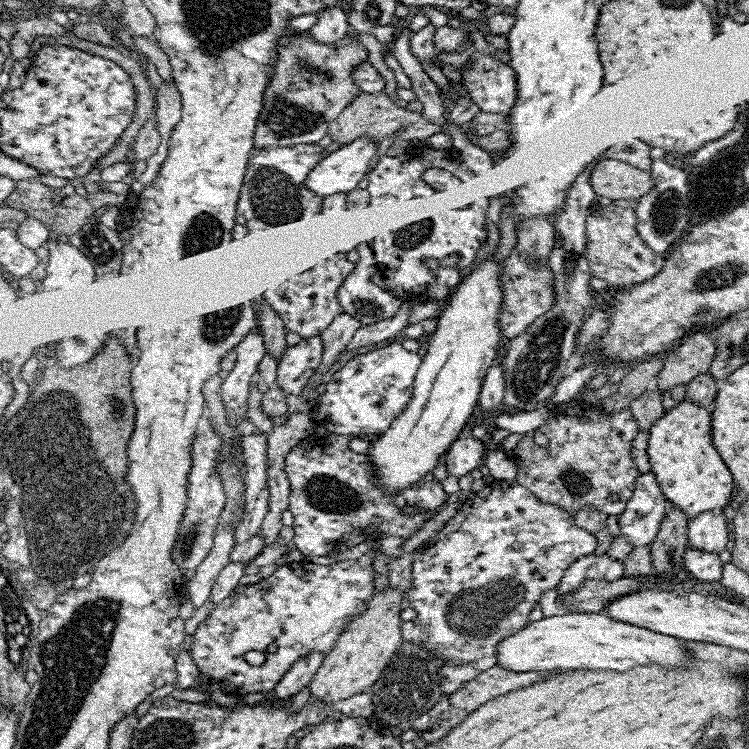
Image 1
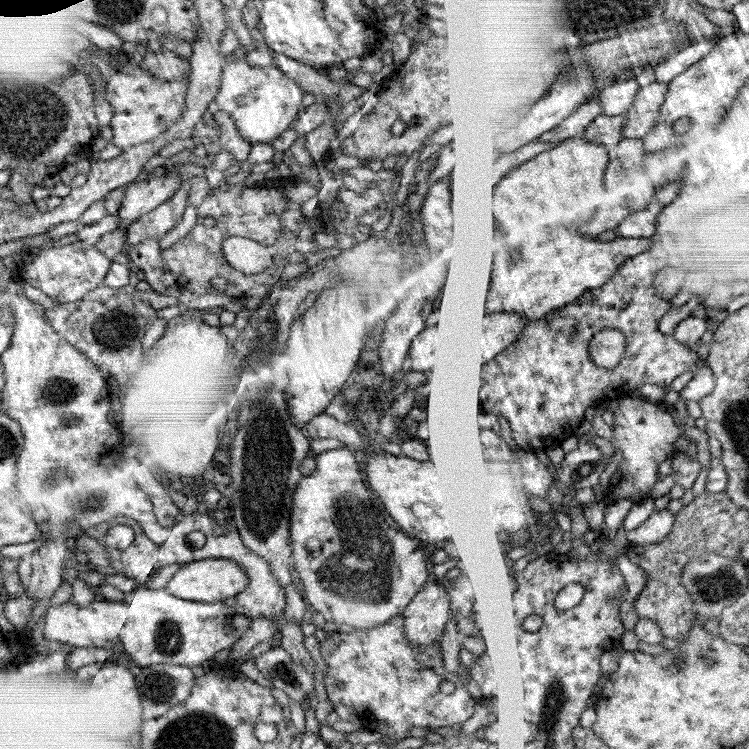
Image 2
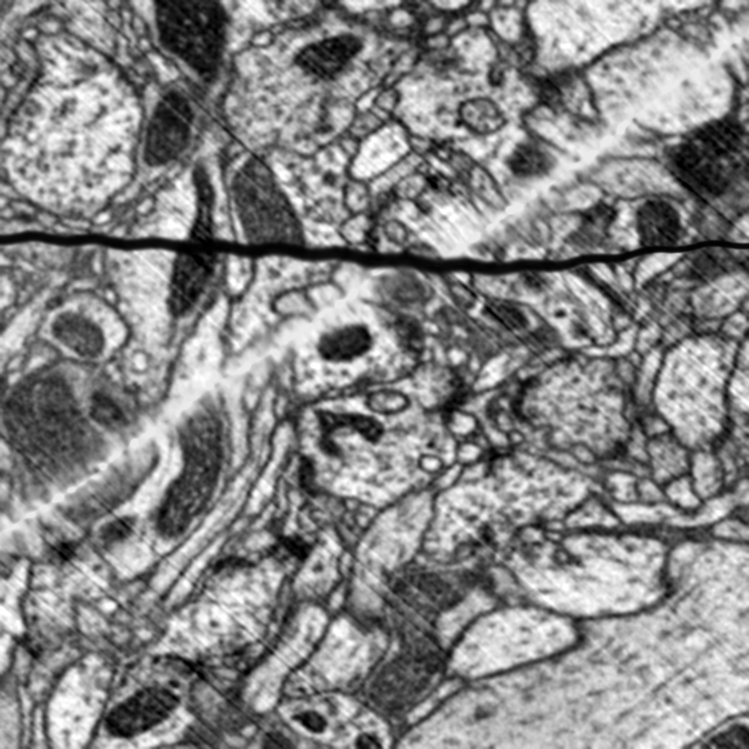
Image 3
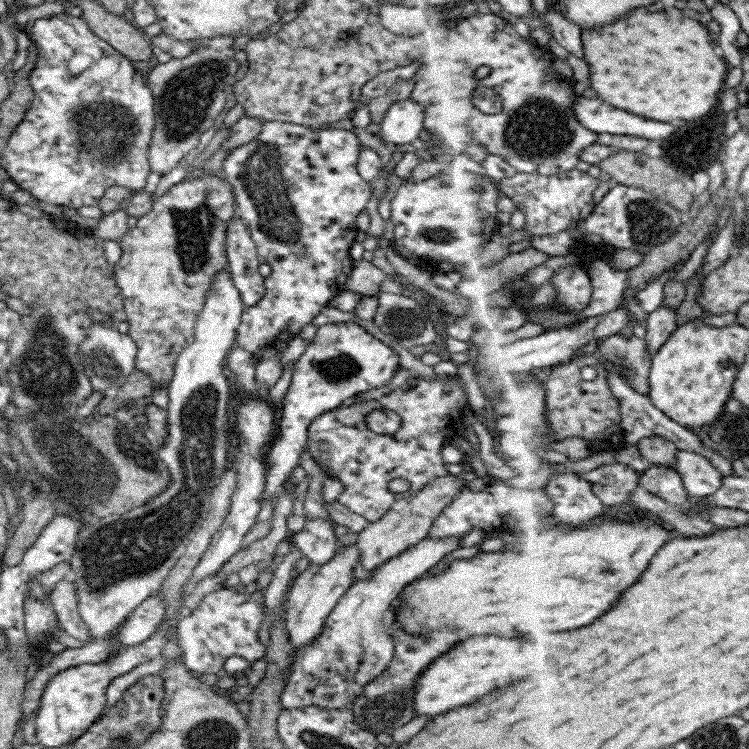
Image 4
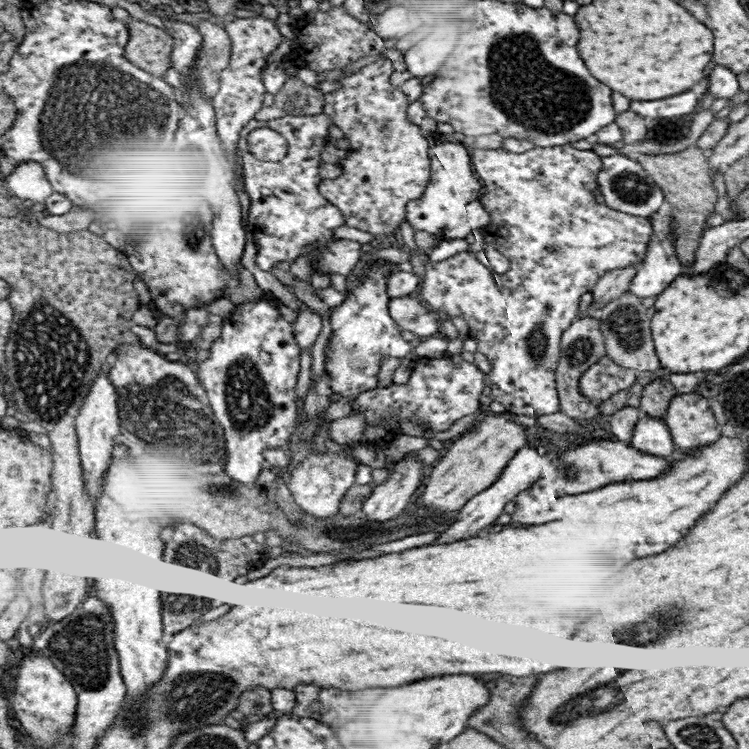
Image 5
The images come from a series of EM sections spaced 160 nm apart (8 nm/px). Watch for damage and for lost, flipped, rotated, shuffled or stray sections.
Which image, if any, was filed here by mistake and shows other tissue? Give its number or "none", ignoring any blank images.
2

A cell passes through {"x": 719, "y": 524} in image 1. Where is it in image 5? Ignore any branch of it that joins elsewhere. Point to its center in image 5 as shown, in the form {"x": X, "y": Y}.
{"x": 689, "y": 417}

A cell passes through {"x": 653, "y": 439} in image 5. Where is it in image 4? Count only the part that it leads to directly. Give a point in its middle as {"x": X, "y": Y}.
{"x": 663, "y": 482}

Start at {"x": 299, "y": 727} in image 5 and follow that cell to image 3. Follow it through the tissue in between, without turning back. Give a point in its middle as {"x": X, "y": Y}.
{"x": 335, "y": 719}

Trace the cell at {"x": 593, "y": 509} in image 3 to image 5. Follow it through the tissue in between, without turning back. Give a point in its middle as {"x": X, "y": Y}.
{"x": 543, "y": 218}

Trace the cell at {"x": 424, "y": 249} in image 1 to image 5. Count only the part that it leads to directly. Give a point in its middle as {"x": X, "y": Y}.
{"x": 452, "y": 206}

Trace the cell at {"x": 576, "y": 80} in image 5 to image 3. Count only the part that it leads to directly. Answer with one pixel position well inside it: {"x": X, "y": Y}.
{"x": 429, "y": 100}

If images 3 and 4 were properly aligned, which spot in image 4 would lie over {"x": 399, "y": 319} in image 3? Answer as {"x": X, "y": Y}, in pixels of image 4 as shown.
{"x": 394, "y": 346}

